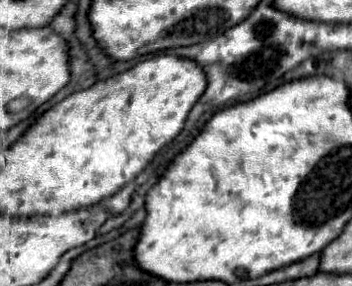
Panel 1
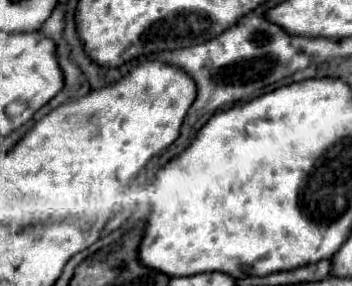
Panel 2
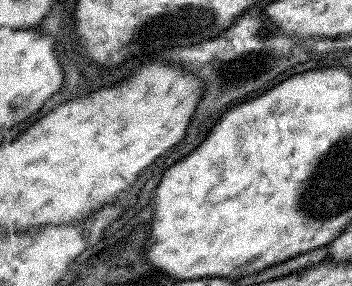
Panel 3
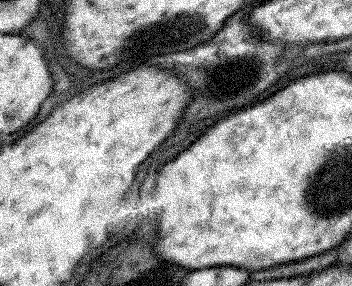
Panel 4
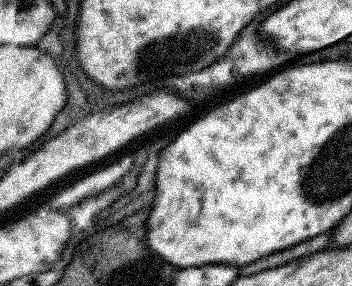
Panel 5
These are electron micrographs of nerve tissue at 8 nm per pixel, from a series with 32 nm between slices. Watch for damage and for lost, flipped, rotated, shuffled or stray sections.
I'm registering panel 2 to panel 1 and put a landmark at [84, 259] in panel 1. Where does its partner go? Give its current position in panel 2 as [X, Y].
[84, 264]

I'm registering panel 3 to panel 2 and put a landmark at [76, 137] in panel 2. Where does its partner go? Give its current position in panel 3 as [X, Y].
[80, 133]

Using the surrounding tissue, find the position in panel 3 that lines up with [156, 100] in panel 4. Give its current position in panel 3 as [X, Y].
[166, 107]

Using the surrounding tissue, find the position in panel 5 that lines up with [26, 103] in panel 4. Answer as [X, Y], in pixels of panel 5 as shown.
[40, 113]

